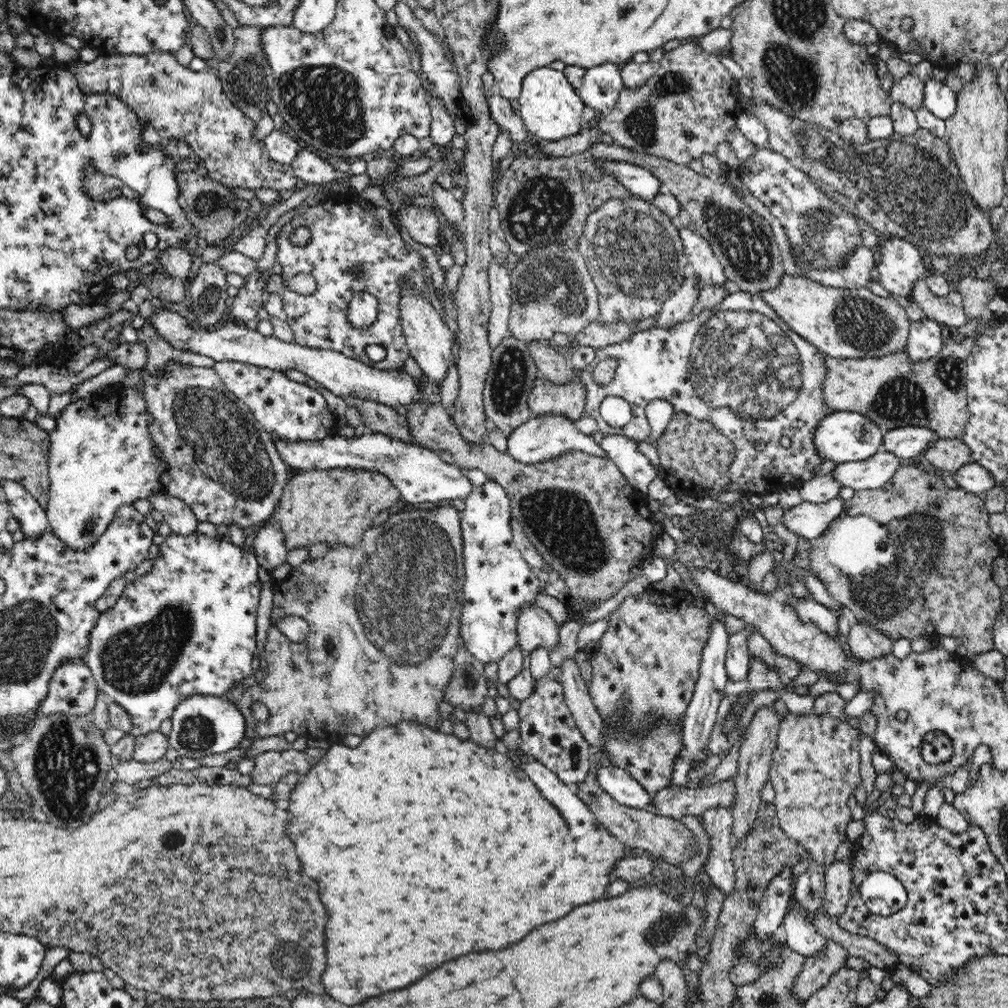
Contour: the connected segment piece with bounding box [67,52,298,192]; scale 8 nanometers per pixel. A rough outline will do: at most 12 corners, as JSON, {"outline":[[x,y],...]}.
{"outline":[[173,53],[69,64],[84,94],[111,94],[209,176],[295,189],[216,69]]}

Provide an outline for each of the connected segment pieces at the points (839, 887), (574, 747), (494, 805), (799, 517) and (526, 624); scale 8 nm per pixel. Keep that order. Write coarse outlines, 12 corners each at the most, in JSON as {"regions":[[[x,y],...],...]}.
{"regions":[[[850,857],[825,867],[823,907],[841,915],[851,897]],[[561,684],[520,704],[520,751],[574,786],[594,758]],[[334,743],[284,832],[354,1006],[599,900],[503,749]],[[844,500],[802,501],[783,510],[782,524],[815,539],[843,513]],[[524,606],[518,644],[530,652],[559,645],[559,626],[545,609]]]}

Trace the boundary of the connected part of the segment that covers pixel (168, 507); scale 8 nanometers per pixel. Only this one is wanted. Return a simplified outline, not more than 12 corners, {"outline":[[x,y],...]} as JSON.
{"outline":[[162,492],[148,501],[172,533],[196,533],[198,519],[183,500]]}

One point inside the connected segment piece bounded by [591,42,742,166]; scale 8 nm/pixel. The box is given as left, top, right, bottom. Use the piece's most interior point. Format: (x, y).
(687, 108)

